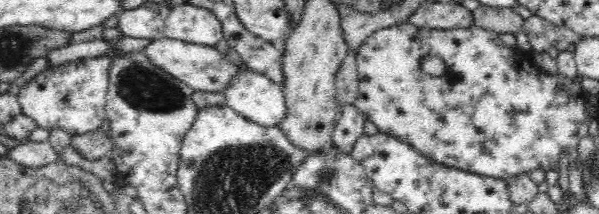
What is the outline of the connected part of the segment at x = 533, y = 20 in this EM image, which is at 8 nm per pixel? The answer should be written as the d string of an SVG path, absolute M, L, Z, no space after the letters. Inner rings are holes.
M530 16L524 22L524 32L532 44L532 50L540 52L540 54L546 52L548 48L558 48L560 52L564 52L564 50L574 52L576 44L582 42L582 36L578 32L574 32L572 28L554 26L538 16Z

